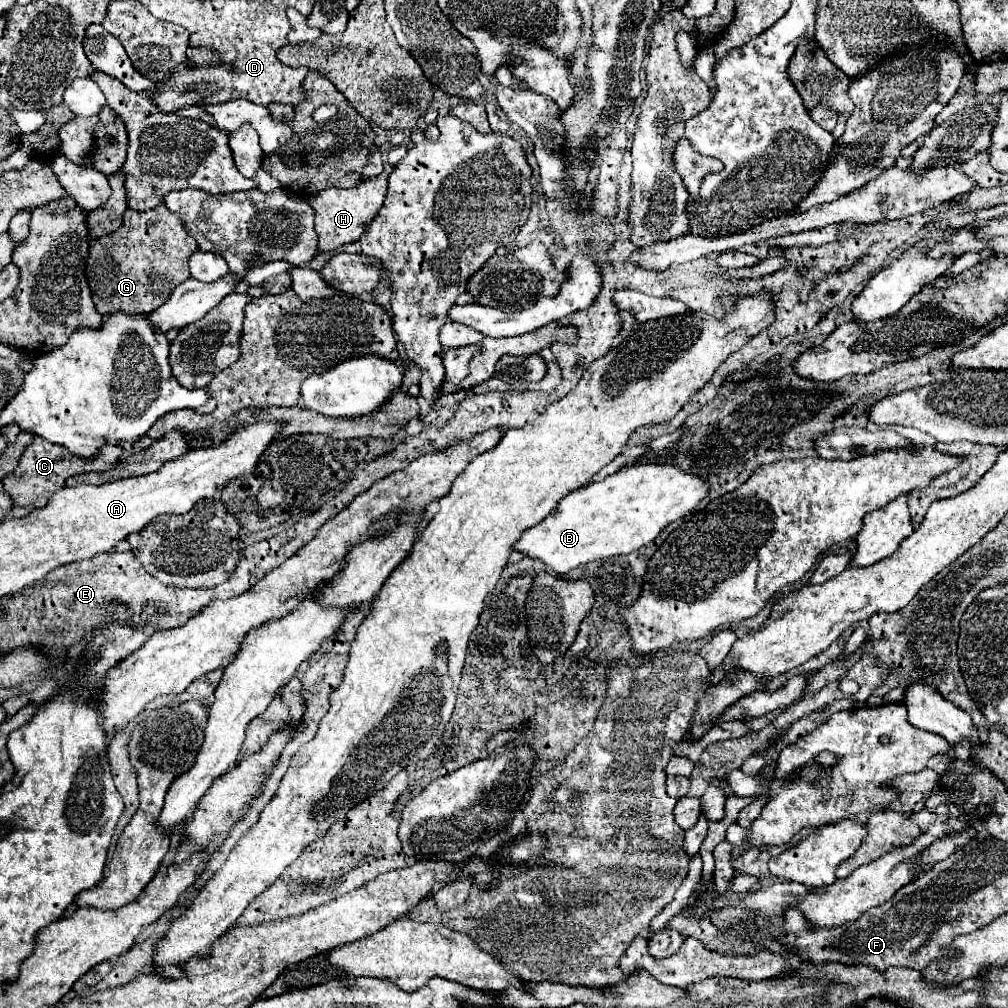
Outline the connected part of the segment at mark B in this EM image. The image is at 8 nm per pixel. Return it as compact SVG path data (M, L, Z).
M623 466L605 480L589 482L567 494L547 518L521 534L513 550L527 558L541 560L563 576L581 564L631 554L641 546L647 546L665 526L689 514L707 496L707 490L707 482L675 466Z

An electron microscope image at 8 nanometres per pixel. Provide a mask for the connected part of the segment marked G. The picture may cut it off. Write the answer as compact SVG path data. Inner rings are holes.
M164 204L149 211L128 208L119 230L91 240L87 282L97 310L103 316L115 312L151 314L169 298L175 286L189 278L187 260L195 250L195 238L185 232L179 216L170 212Z

